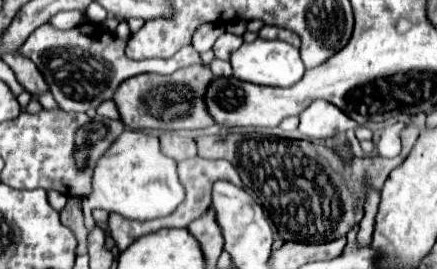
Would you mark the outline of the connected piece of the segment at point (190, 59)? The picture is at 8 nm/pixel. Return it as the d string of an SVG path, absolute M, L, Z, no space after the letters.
M82 23L74 29L62 31L52 25L40 25L32 35L26 39L26 43L20 47L20 53L30 57L42 77L46 79L52 97L64 111L88 111L96 109L102 101L112 99L118 85L134 75L142 73L160 73L170 75L182 67L202 63L200 55L192 45L186 45L170 59L144 59L134 61L128 59L124 53L126 41L118 39L116 35L110 37L110 31L96 23Z

